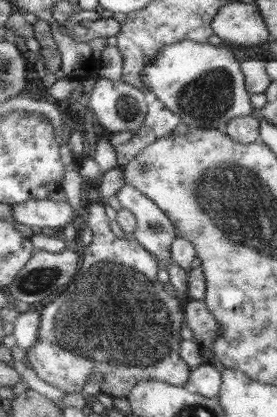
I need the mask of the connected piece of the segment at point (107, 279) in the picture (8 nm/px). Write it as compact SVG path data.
M91 203L83 211L83 220L92 230L93 240L81 247L82 264L68 291L57 296L41 312L41 331L35 347L26 350L26 361L41 379L66 393L81 393L93 373L101 373L101 392L127 398L139 381L155 379L178 386L187 386L192 368L181 357L181 327L185 325L185 305L181 298L165 291L159 281L161 262L135 238L121 239L113 233L105 207Z

